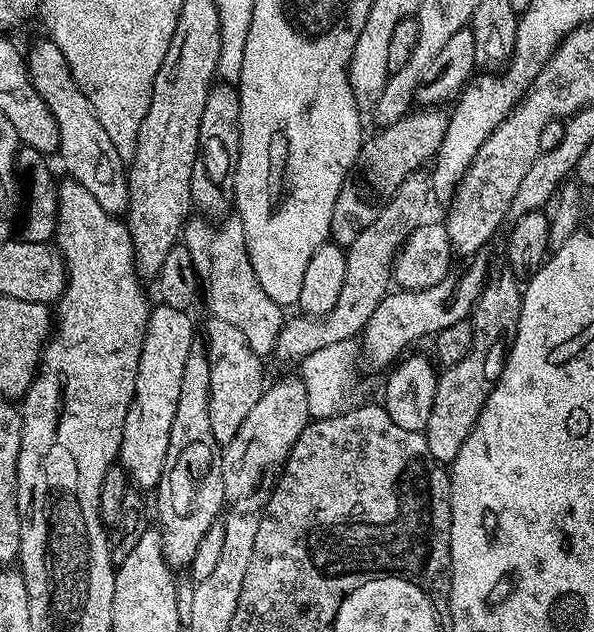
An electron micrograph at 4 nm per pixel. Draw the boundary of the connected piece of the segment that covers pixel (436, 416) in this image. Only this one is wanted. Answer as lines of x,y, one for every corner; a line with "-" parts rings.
503,269
491,276
485,283
478,301
474,305
470,322
472,324
472,344
470,353
458,361
458,365
450,365
439,372
436,388
434,389
434,406
430,409
430,421
426,421
423,432
426,441
430,445
430,453
441,465
451,465
454,457
458,457
458,449
462,449
462,441
470,437
470,429
478,421
490,393
494,389
496,382
500,380
500,374
504,368
504,358
508,355
508,349
512,345
512,339
518,329
518,317
520,316
520,300
522,298
522,287
517,276
513,275
511,270

